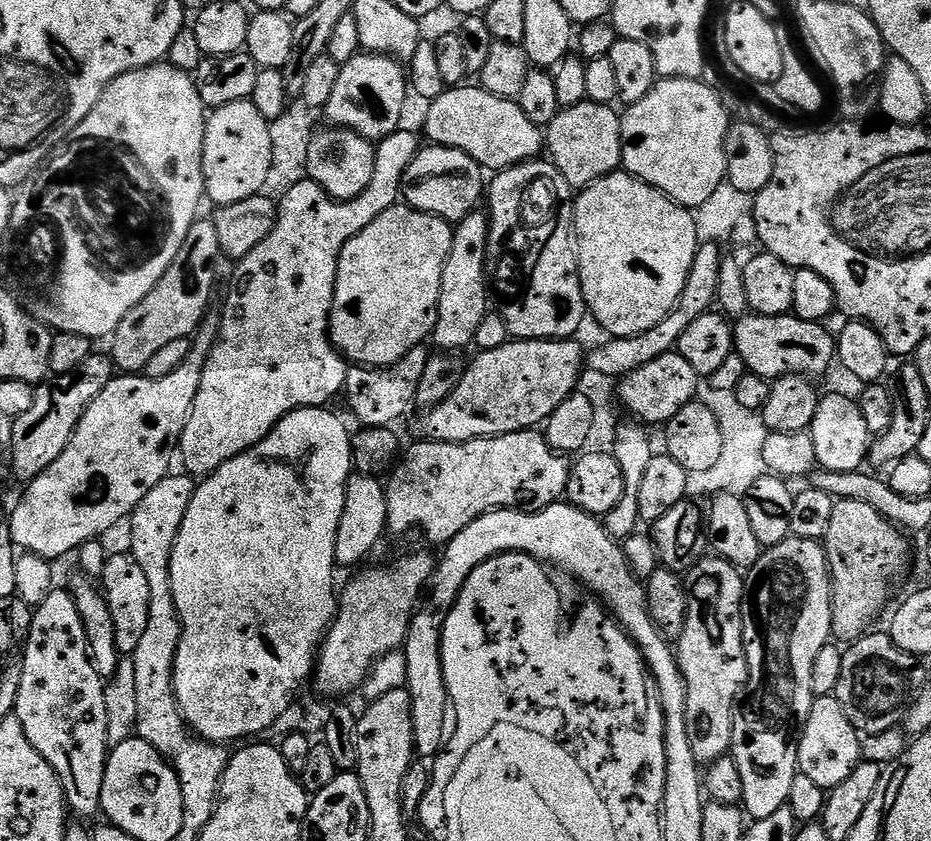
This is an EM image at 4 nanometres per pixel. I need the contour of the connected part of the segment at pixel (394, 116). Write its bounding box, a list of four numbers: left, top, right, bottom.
[322,52,410,142]

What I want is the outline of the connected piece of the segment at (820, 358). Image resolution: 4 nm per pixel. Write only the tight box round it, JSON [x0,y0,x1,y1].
[734,314,836,382]

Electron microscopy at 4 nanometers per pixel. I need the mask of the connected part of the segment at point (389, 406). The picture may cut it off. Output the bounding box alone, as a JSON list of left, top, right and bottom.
[343,344,430,428]

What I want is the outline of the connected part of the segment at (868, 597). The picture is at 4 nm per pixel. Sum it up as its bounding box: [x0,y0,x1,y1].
[822,500,912,642]

